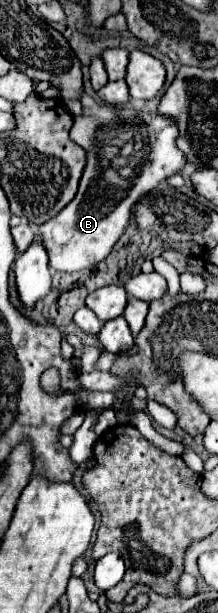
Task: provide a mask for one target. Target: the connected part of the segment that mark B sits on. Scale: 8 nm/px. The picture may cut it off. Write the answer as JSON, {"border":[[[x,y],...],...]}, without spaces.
{"border":[[[83,92],[81,96],[83,102],[83,114],[75,118],[75,124],[71,128],[71,140],[75,140],[79,146],[87,150],[87,166],[81,178],[81,186],[77,196],[49,222],[41,226],[41,240],[43,246],[47,248],[49,254],[49,266],[53,270],[61,272],[75,272],[89,268],[93,264],[99,264],[101,260],[107,258],[111,252],[113,244],[119,240],[123,234],[129,218],[131,218],[131,208],[133,204],[147,194],[151,188],[155,188],[159,182],[169,178],[171,174],[179,172],[185,168],[183,154],[179,152],[175,144],[175,136],[179,134],[175,124],[167,120],[165,116],[155,116],[151,118],[149,114],[143,114],[135,108],[115,108],[115,106],[101,106],[97,104],[89,94]]]}

